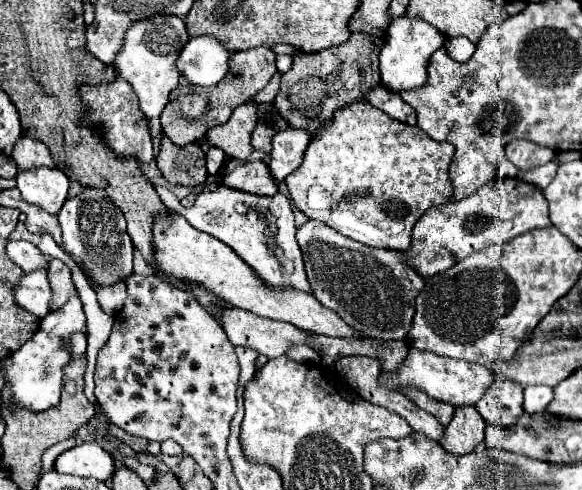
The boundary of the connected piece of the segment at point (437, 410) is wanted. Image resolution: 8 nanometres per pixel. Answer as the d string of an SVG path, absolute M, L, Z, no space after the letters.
M406 387L402 393L404 393L410 401L414 401L420 409L424 409L424 411L432 413L432 415L440 421L440 425L442 425L442 427L446 427L446 425L450 423L450 419L452 419L452 415L454 415L454 411L456 411L456 407L454 407L454 405L444 403L444 401L436 401L436 399L428 397L428 395L426 395L424 391L420 391L420 389Z

